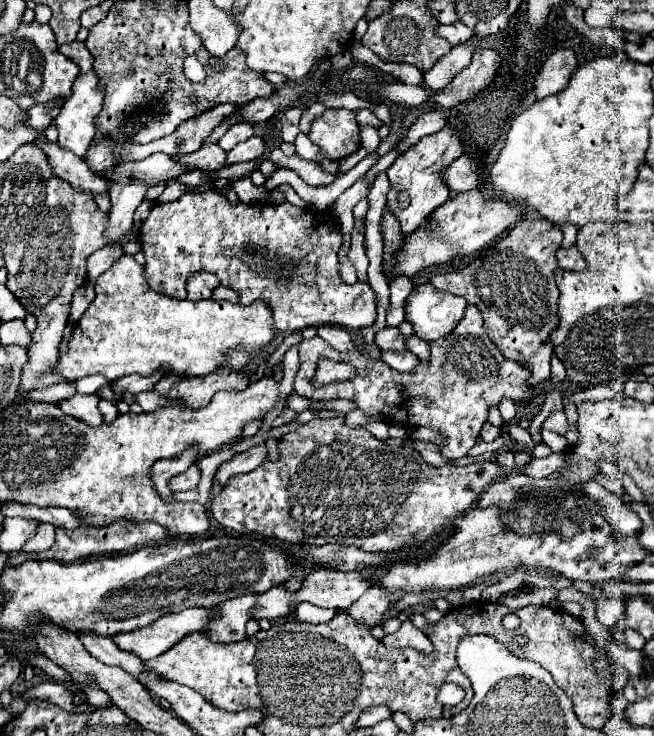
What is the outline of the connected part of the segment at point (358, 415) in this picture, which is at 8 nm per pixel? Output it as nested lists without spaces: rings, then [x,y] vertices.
[[[352,410],[352,412],[348,412],[348,414],[344,416],[344,422],[346,422],[346,426],[360,428],[360,426],[364,426],[364,424],[372,422],[372,418],[366,418],[362,410]]]

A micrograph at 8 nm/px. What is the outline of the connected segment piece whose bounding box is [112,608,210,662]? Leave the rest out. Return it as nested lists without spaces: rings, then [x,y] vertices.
[[[188,608],[178,614],[166,614],[150,626],[136,628],[132,632],[118,632],[112,636],[116,646],[124,652],[136,654],[140,660],[150,660],[172,648],[180,638],[192,632],[200,632],[210,620],[208,608]]]

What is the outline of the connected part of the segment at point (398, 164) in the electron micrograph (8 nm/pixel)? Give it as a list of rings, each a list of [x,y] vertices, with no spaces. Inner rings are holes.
[[[446,124],[440,132],[424,136],[418,144],[410,146],[388,168],[388,172],[386,172],[390,178],[388,210],[392,210],[398,216],[402,230],[416,230],[420,226],[420,222],[424,222],[424,218],[428,214],[432,214],[432,210],[436,210],[450,198],[450,194],[448,194],[450,190],[444,182],[442,174],[462,154],[464,154],[464,146],[462,146],[462,138],[460,138],[458,130],[454,130]]]

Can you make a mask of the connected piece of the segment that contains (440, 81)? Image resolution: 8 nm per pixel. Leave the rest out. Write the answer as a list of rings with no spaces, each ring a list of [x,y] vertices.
[[[459,44],[443,56],[435,66],[423,74],[424,83],[432,92],[442,91],[458,72],[470,65],[474,47]]]

